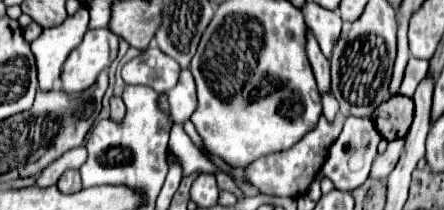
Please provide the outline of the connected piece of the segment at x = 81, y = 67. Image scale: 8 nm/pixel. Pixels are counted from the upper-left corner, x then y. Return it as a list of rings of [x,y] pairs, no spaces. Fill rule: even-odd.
[[[108,28],[88,30],[82,44],[76,46],[62,70],[62,90],[64,92],[82,92],[90,88],[98,74],[112,64],[112,58],[118,54],[118,36]]]

